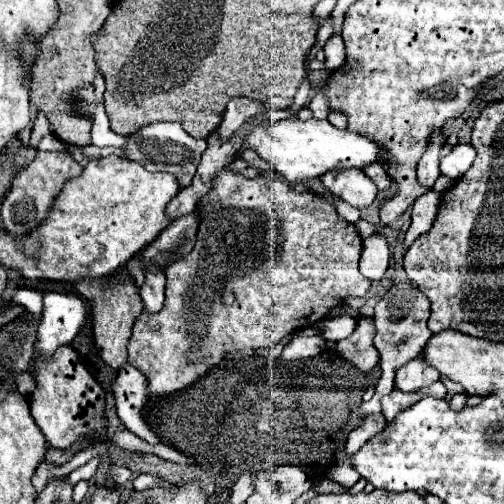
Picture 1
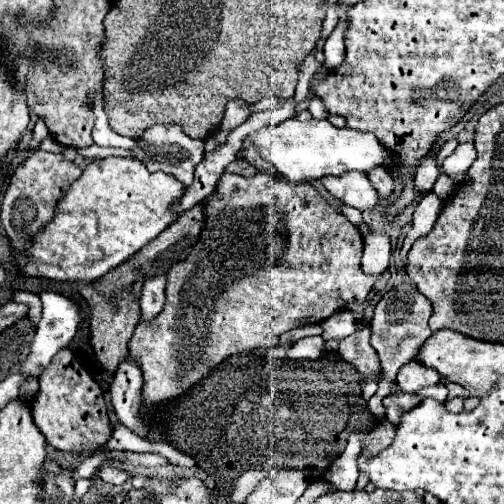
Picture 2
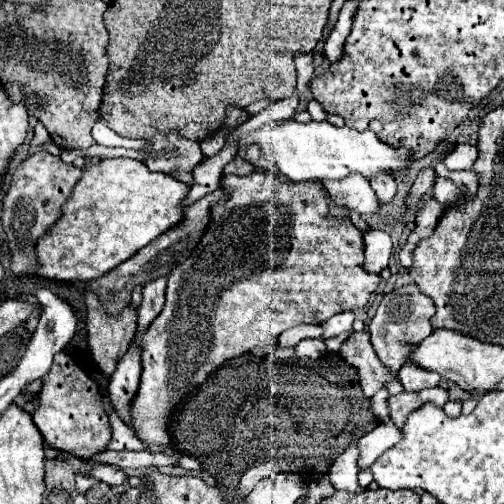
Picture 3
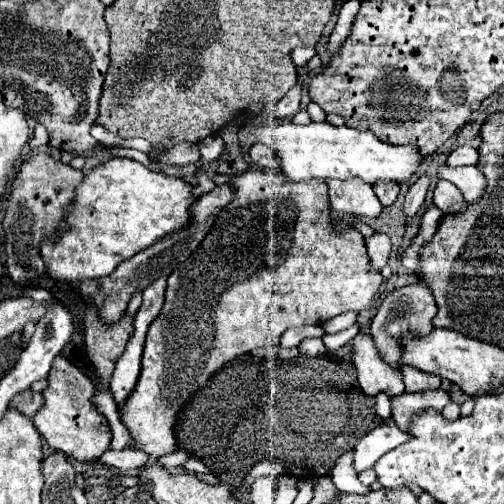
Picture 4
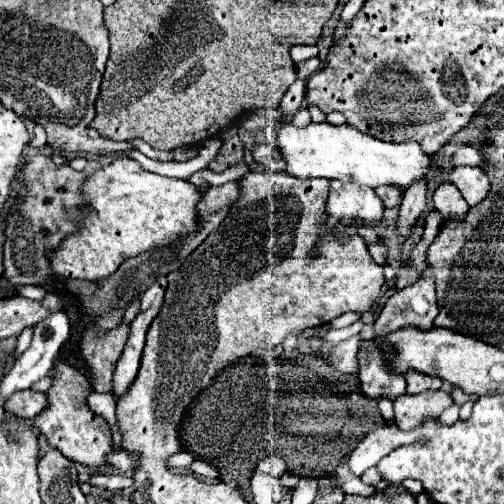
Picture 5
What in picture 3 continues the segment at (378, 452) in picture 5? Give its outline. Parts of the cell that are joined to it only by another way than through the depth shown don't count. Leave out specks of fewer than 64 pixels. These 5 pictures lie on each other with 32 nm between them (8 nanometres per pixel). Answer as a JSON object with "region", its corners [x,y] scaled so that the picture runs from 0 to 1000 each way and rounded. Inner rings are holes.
{"region":[[[758,833],[738,857],[722,861],[710,873],[710,889],[714,889],[710,925],[714,929],[734,925],[762,893],[778,889],[790,873],[794,873],[794,853],[774,833]]]}

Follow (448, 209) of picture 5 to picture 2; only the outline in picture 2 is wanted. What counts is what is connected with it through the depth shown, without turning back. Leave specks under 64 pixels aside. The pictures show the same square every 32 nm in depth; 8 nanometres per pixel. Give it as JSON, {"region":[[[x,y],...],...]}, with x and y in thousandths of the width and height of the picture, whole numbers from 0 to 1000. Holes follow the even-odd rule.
{"region":[[[873,345],[857,377],[861,377],[861,381],[873,389],[873,393],[885,393],[885,389],[893,389],[893,385],[905,377],[905,361],[901,361],[893,349]]]}

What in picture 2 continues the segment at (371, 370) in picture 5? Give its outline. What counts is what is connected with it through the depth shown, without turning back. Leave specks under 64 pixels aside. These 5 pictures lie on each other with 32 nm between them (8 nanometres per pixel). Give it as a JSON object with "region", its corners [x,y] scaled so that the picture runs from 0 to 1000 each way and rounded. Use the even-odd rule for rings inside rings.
{"region":[[[718,639],[718,651],[706,655],[702,663],[694,663],[690,671],[675,675],[675,687],[671,687],[675,706],[687,718],[702,722],[706,734],[726,746],[722,750],[722,770],[718,770],[722,794],[734,794],[742,786],[742,778],[750,774],[750,750],[746,750],[746,742],[754,742],[750,702],[734,687],[734,671],[738,671],[734,643]]]}

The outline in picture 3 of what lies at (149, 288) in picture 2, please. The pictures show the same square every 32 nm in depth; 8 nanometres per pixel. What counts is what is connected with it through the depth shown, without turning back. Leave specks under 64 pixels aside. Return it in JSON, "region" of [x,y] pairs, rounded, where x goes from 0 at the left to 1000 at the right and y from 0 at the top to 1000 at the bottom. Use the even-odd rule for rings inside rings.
{"region":[[[321,548],[298,556],[282,571],[282,599],[274,611],[274,655],[286,655],[321,615],[325,607],[325,575],[331,567],[331,550]]]}

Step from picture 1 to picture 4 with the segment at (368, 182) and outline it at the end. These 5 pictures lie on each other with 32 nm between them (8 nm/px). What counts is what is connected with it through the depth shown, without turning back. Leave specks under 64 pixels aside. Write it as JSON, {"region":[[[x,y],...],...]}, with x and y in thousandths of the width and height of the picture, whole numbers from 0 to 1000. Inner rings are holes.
{"region":[[[698,349],[690,357],[647,357],[655,385],[655,413],[667,421],[663,440],[690,429],[742,433],[758,421],[758,405],[738,381],[738,369]]]}

